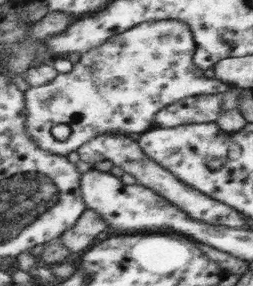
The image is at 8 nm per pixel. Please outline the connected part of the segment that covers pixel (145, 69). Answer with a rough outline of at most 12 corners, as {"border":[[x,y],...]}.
{"border":[[180,20],[141,24],[27,92],[28,132],[68,156],[141,136],[228,90]]}

